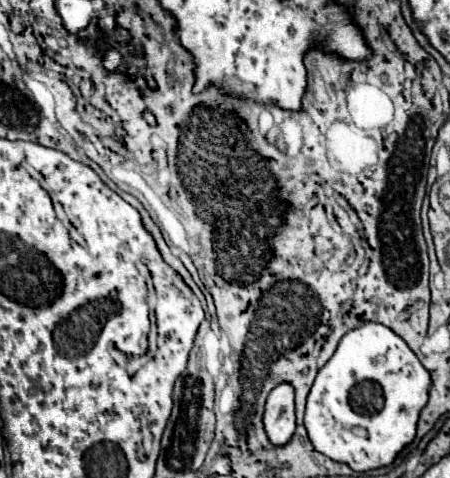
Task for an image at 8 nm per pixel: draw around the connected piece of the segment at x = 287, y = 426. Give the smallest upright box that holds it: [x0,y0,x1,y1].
[263,383,295,447]

